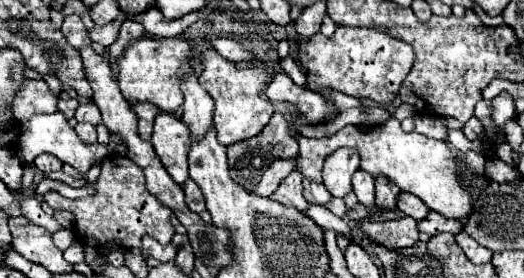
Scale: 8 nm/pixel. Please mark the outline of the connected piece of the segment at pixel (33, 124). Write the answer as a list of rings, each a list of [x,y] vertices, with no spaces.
[[[60,111],[32,115],[26,123],[20,125],[20,129],[22,131],[20,131],[20,139],[18,139],[18,157],[24,159],[26,163],[32,163],[34,157],[38,157],[40,153],[50,153],[50,155],[58,157],[62,163],[72,165],[76,171],[86,173],[98,159],[102,160],[110,156],[107,146],[98,142],[92,145],[82,143],[76,135],[76,131],[68,125],[66,117]]]

